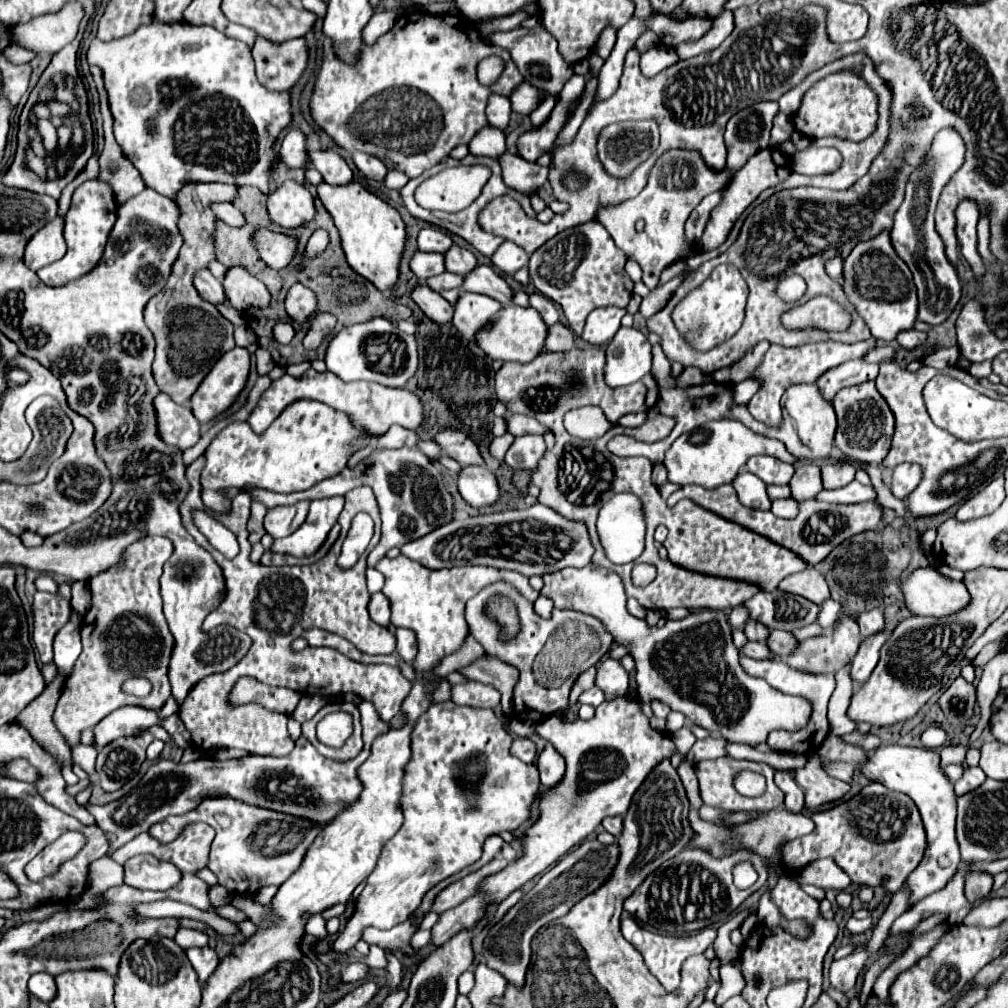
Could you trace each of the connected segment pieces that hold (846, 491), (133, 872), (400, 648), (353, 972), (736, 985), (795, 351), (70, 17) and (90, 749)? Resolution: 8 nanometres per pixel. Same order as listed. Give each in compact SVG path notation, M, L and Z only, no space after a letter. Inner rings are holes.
M853 480L849 486L845 488L837 488L837 490L821 490L817 494L817 500L821 502L829 502L829 504L855 504L855 502L867 502L875 498L875 490L873 486L863 486L857 480Z
M133 856L125 864L125 884L137 890L169 890L179 882L179 870L151 856Z
M397 628L395 632L395 638L397 638L397 646L395 646L395 652L399 654L399 658L407 664L413 662L415 658L415 632L413 630L407 630L407 628Z
M353 962L349 964L345 970L343 970L343 982L357 982L357 980L363 980L367 978L369 974L369 966L363 964L363 962Z
M739 960L723 964L719 972L721 972L721 990L715 996L715 1002L721 1006L727 998L731 998L735 994L741 994L741 990L745 988L745 978L743 978L743 972L741 972Z
M875 338L869 340L861 340L855 344L843 344L843 342L817 342L817 344L803 344L797 348L783 348L783 346L771 346L769 352L763 358L763 364L759 366L759 370L753 374L761 380L765 380L763 388L751 398L749 412L753 414L753 418L757 419L767 426L777 426L782 422L780 400L783 392L793 386L793 384L811 384L815 382L823 372L841 366L849 360L861 358L865 356L869 350L875 348Z
M69 2L57 14L45 14L12 27L12 41L37 54L55 54L77 36L81 18L83 8Z
M78 744L72 748L72 764L79 765L86 773L89 774L89 780L93 782L96 775L96 757L97 749L93 746Z

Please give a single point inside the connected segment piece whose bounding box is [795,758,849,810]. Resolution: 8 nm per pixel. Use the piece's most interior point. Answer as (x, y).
(819, 787)

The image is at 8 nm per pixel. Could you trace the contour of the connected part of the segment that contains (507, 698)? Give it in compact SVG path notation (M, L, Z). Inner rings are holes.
M483 656L481 660L473 662L471 666L461 670L465 676L469 676L471 680L479 680L485 684L495 686L501 692L501 708L507 716L513 714L513 704L511 704L511 692L513 692L513 678L515 678L515 670L491 656Z

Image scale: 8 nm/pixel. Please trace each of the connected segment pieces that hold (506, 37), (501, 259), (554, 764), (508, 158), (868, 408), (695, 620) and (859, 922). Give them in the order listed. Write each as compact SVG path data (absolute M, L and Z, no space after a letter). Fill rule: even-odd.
M537 26L533 30L525 30L517 28L511 32L493 32L489 40L497 46L503 46L511 52L519 72L523 74L523 78L543 90L543 92L551 92L551 94L559 94L559 90L563 88L563 84L567 82L567 78L573 74L573 68L563 60L563 56L557 50L557 42L555 38L551 38L551 34L547 34L547 30L543 26Z
M511 240L501 242L501 246L491 256L491 262L505 274L515 274L519 268L523 268L529 262L529 254L517 246Z
M547 744L547 748L539 754L537 768L541 772L543 788L555 788L565 776L565 760L551 744Z
M509 152L499 158L499 164L503 168L503 180L527 196L537 194L549 174L549 167L529 164L527 160Z
M865 382L863 386L851 386L847 390L841 390L835 396L833 406L839 422L835 432L835 446L849 458L867 464L881 464L891 446L893 414L887 402L883 402L883 396L875 390L875 382Z
M587 564L583 568L563 568L543 574L543 580L545 586L541 594L549 596L555 608L597 614L597 618L603 618L607 630L615 634L615 642L629 646L637 662L637 694L645 704L653 700L665 702L671 710L683 712L689 722L713 734L719 732L729 742L761 744L773 730L801 730L807 726L813 712L813 704L807 698L783 694L771 688L763 678L753 678L741 668L739 650L735 650L725 612L691 612L681 620L667 620L663 628L649 628L645 620L629 614L621 578L603 566ZM735 700L745 700L745 704L737 708L737 716Z
M853 916L849 918L846 929L852 934L861 934L872 928L871 917L865 919L856 919Z

